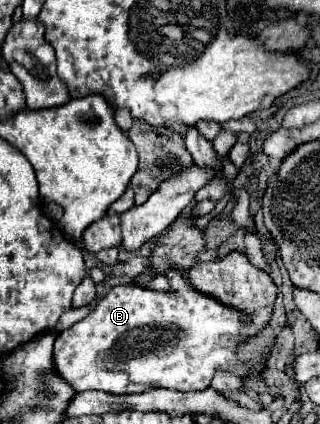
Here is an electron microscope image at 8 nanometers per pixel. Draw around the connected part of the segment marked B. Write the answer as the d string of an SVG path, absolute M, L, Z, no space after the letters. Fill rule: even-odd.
M171 273L171 277L167 277L171 289L169 291L149 291L149 289L137 289L137 285L121 285L121 287L113 287L101 301L99 305L81 321L77 321L73 327L65 329L59 333L59 337L55 339L55 365L57 371L61 373L61 377L73 385L73 389L79 391L87 391L87 389L101 389L107 393L115 393L115 395L123 395L123 393L145 393L157 387L167 387L167 389L177 389L177 391L203 391L209 387L211 379L215 377L217 371L225 371L237 377L247 377L247 375L259 375L265 369L267 357L257 357L251 361L239 359L237 349L243 345L243 337L241 337L241 329L251 325L251 317L247 317L245 313L239 313L239 309L231 309L231 305L221 305L221 301L215 301L215 297L207 297L205 293L199 293L181 273Z

